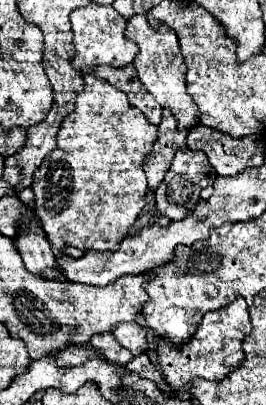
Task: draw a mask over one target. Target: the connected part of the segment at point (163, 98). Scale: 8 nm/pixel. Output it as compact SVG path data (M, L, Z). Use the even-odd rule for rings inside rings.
M132 16L128 20L126 26L126 38L134 40L140 48L140 54L134 60L134 68L138 70L138 78L144 84L144 88L154 96L154 100L162 106L162 108L170 108L172 114L178 118L178 128L180 130L188 130L194 124L198 124L198 110L190 98L190 94L186 92L186 66L184 66L184 56L180 54L180 46L178 46L178 38L176 34L168 28L168 26L160 26L158 30L154 30L146 16Z

